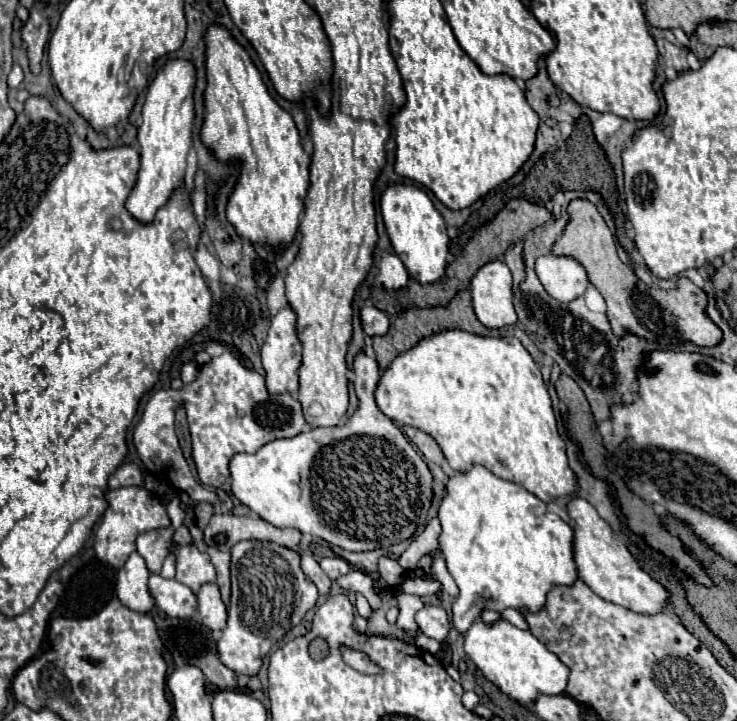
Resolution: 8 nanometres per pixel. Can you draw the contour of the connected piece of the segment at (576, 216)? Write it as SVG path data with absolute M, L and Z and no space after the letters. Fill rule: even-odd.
M576 198L568 204L568 222L562 236L554 242L552 254L556 256L574 256L588 272L590 282L606 300L606 316L616 336L632 330L648 340L656 340L662 346L676 344L676 340L686 340L696 346L714 346L720 342L720 328L710 322L706 316L706 294L702 288L694 286L686 276L678 278L674 288L662 290L644 284L628 264L618 258L614 236L606 226L604 218L590 200Z

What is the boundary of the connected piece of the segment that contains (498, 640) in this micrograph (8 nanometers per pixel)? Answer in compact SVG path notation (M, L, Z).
M506 620L492 624L474 622L464 638L464 650L478 670L494 682L504 694L520 704L532 704L538 694L564 694L568 668L528 630L520 630Z

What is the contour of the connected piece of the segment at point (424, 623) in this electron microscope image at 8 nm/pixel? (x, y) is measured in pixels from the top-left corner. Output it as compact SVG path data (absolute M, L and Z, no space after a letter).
M426 604L418 614L416 614L416 624L426 634L428 638L434 638L442 642L448 632L450 632L450 620L448 614L440 604Z

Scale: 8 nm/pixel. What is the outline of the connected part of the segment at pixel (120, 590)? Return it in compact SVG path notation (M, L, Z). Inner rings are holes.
M132 552L126 564L118 570L116 594L122 604L136 612L148 612L154 606L154 598L148 590L150 572L144 558L138 552Z

